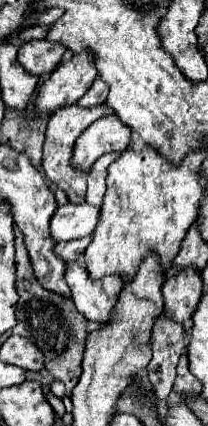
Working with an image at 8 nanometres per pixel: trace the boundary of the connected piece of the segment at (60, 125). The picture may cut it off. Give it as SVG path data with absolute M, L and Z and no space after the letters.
M69 105L69 107L61 107L57 109L49 123L47 123L47 133L45 133L45 149L43 149L43 171L45 171L45 177L55 183L59 189L63 189L69 197L71 203L83 203L85 201L85 189L87 189L87 179L75 171L71 165L71 151L73 151L73 143L75 139L91 125L95 123L97 119L105 117L105 115L113 115L115 111L111 111L111 107L105 107L103 105L95 105L91 109L85 109L85 107L79 107L79 105Z

